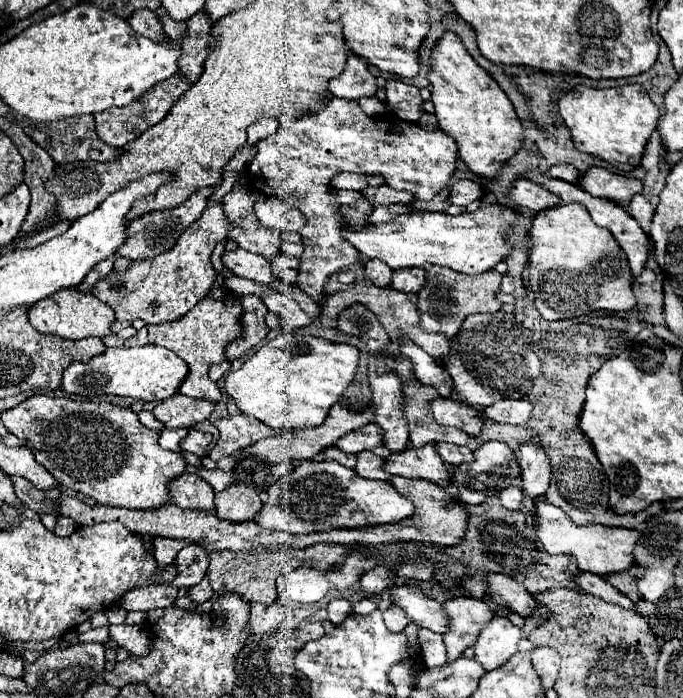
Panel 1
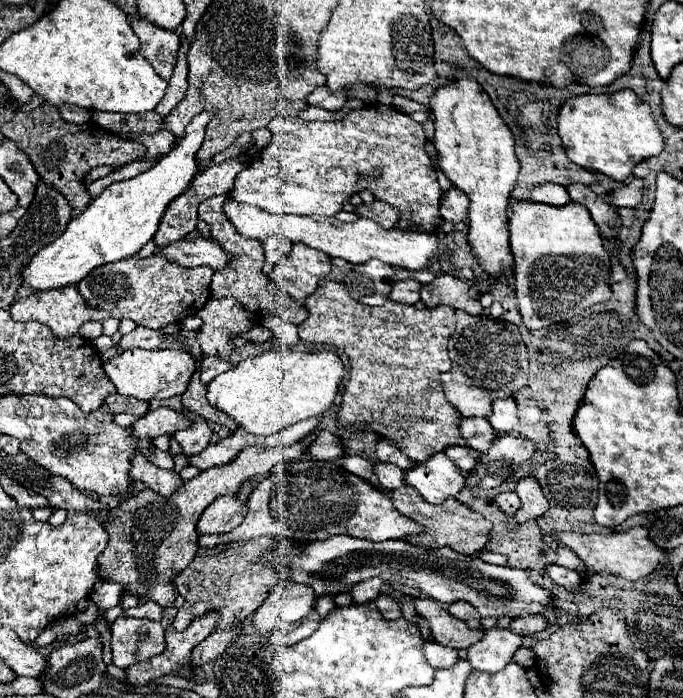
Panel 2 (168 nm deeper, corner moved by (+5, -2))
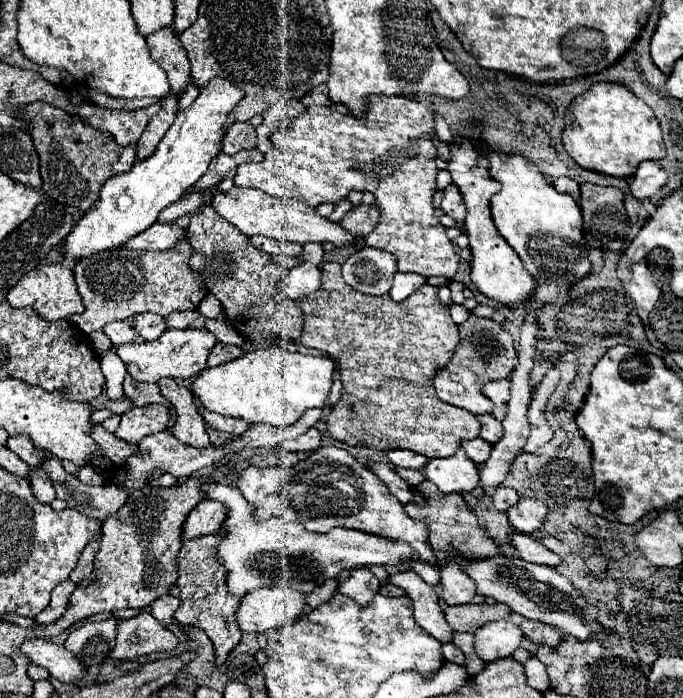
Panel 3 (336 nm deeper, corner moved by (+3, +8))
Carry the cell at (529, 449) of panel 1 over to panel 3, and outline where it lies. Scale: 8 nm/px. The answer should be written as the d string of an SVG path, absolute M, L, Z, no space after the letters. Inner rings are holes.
M521 498L511 510L507 510L509 524L519 532L531 534L543 526L547 504L541 498Z

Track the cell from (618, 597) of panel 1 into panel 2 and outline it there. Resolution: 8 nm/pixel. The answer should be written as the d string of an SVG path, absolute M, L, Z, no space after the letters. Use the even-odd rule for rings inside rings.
M557 564L545 566L545 574L553 582L557 582L559 586L565 586L565 588L571 588L571 586L581 584L581 576L575 570L569 570L569 568L563 568L563 566L557 566Z

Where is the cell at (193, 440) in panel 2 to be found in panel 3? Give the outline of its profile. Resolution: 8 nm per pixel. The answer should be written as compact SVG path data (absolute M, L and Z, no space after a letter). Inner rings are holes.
M171 378L159 380L159 388L161 388L161 394L173 404L173 408L177 412L177 420L171 430L175 434L175 438L179 438L183 444L189 444L189 446L197 446L197 448L207 446L209 436L205 430L205 422L197 412L193 394Z

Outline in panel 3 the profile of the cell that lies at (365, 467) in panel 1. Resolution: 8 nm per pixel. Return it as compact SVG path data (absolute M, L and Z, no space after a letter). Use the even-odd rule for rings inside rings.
M395 468L395 472L397 472L409 486L417 486L419 482L425 480L425 476L423 476L419 470L399 470L399 468Z

